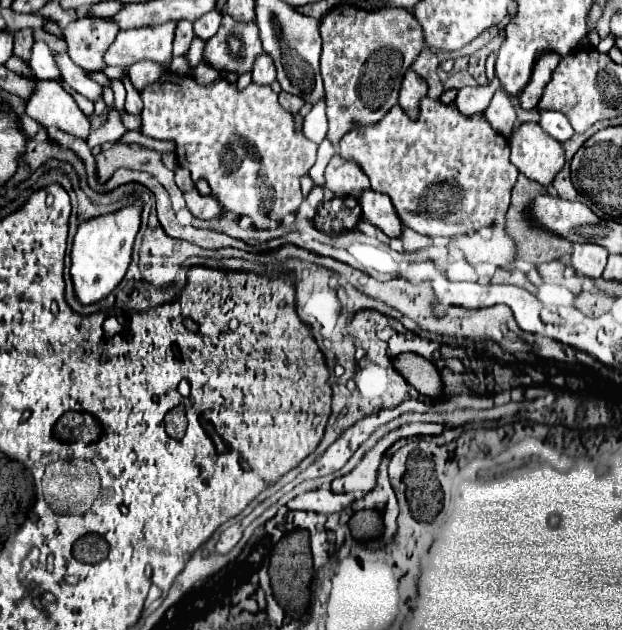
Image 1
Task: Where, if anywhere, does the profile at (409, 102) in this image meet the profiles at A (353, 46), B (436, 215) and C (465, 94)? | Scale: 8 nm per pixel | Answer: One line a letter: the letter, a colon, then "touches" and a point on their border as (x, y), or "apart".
A: touches (401, 83)
B: touches (407, 112)
C: apart

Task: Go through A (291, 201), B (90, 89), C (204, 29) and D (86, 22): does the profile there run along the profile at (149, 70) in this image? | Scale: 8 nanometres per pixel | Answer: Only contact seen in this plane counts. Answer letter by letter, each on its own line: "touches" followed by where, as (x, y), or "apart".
A: touches (149, 84)
B: apart
C: apart
D: apart

